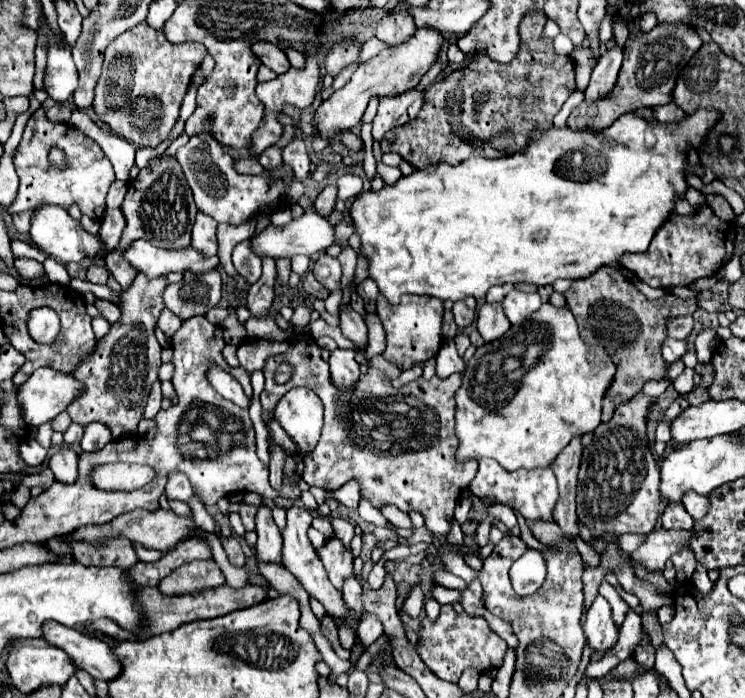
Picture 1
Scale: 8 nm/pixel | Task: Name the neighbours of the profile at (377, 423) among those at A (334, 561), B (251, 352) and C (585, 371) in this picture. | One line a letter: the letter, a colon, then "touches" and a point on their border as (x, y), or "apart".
A: apart
B: touches (277, 355)
C: touches (454, 426)

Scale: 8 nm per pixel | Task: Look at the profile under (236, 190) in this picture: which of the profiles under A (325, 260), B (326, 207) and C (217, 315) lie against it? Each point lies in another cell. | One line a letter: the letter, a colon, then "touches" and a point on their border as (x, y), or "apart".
A: apart
B: apart
C: apart

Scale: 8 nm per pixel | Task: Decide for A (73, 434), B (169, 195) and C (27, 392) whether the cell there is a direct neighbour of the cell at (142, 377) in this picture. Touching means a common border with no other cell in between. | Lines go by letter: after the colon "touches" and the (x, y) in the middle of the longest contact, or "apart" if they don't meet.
A: touches (76, 423)
B: touches (130, 284)
C: touches (79, 391)

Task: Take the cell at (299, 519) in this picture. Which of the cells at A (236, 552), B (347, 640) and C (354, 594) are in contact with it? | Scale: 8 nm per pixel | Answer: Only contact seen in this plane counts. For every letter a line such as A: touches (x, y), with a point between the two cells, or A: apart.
A: apart
B: touches (350, 629)
C: touches (344, 600)

